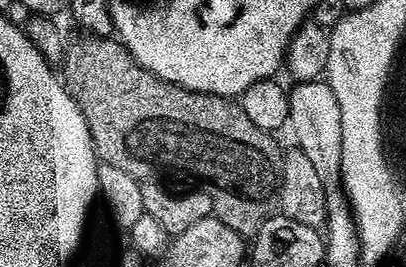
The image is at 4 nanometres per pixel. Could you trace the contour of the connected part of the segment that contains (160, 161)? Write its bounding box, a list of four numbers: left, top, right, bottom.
[61,37,284,237]

